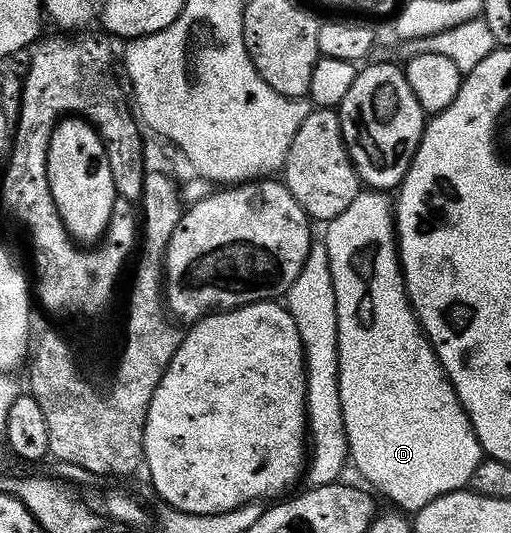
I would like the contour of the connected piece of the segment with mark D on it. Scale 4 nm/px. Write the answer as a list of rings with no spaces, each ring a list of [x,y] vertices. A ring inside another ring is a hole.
[[[359,191],[356,199],[352,199],[352,203],[348,203],[348,208],[345,211],[340,211],[340,215],[336,215],[336,219],[328,222],[325,229],[324,244],[328,251],[328,263],[332,271],[332,287],[336,291],[340,407],[344,415],[344,431],[350,448],[348,461],[352,469],[354,465],[355,471],[367,481],[365,484],[375,494],[383,493],[390,500],[387,502],[393,503],[399,510],[417,511],[440,495],[467,488],[472,479],[472,471],[476,471],[476,467],[481,463],[484,454],[476,439],[476,431],[472,427],[452,383],[446,377],[446,372],[442,370],[438,356],[434,353],[434,349],[426,337],[426,332],[422,330],[422,324],[419,323],[418,316],[414,313],[406,294],[406,284],[402,278],[402,264],[398,261],[398,238],[394,232],[394,201],[391,194],[386,191]]]

